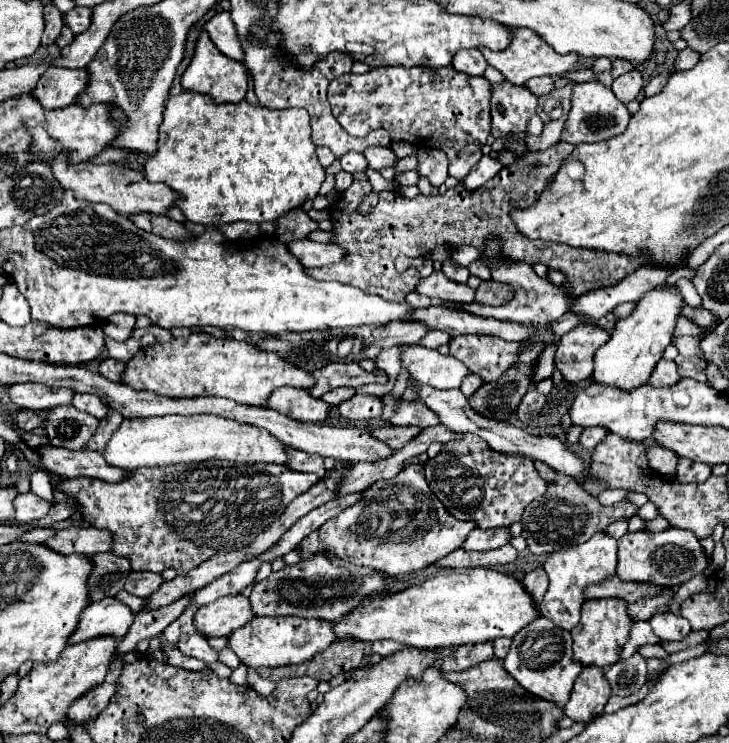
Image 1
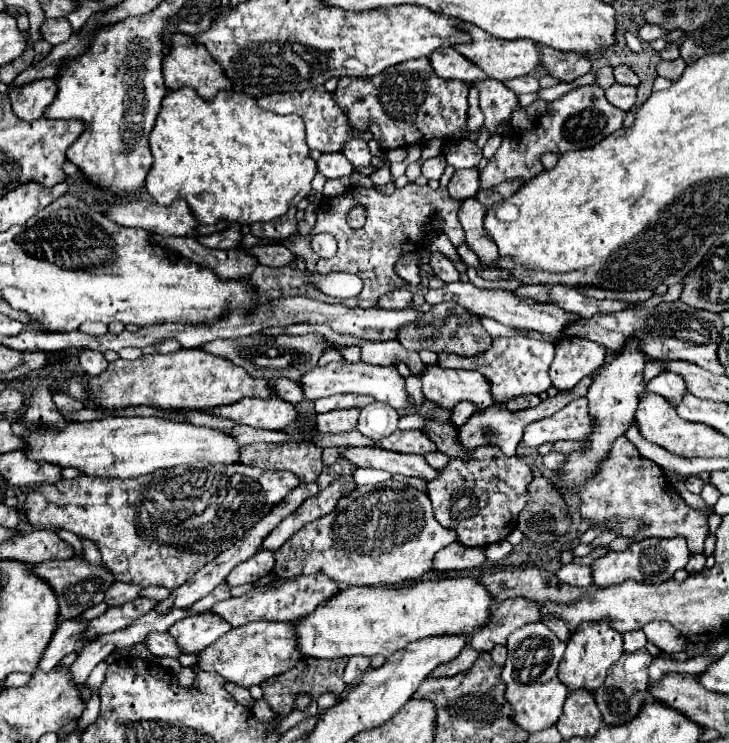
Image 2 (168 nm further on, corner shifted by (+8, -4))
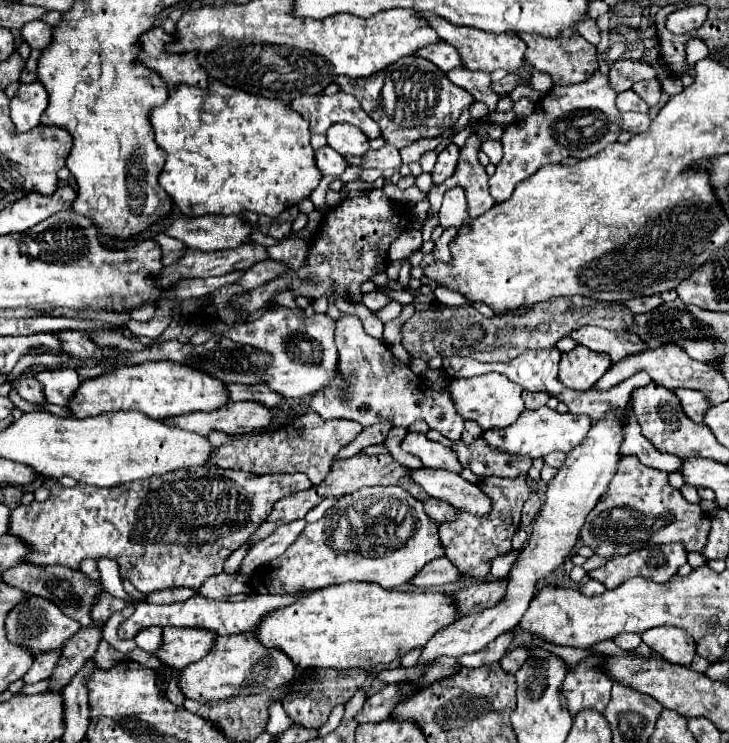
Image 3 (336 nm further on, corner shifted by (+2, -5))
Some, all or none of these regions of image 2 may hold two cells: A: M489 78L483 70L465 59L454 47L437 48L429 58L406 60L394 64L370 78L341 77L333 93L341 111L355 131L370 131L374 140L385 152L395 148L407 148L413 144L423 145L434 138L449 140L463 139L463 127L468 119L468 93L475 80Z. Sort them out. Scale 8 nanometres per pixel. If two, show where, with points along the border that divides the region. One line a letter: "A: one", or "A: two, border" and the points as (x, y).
A: two, border (429, 58), (429, 64), (441, 77), (444, 79), (460, 79), (469, 85)

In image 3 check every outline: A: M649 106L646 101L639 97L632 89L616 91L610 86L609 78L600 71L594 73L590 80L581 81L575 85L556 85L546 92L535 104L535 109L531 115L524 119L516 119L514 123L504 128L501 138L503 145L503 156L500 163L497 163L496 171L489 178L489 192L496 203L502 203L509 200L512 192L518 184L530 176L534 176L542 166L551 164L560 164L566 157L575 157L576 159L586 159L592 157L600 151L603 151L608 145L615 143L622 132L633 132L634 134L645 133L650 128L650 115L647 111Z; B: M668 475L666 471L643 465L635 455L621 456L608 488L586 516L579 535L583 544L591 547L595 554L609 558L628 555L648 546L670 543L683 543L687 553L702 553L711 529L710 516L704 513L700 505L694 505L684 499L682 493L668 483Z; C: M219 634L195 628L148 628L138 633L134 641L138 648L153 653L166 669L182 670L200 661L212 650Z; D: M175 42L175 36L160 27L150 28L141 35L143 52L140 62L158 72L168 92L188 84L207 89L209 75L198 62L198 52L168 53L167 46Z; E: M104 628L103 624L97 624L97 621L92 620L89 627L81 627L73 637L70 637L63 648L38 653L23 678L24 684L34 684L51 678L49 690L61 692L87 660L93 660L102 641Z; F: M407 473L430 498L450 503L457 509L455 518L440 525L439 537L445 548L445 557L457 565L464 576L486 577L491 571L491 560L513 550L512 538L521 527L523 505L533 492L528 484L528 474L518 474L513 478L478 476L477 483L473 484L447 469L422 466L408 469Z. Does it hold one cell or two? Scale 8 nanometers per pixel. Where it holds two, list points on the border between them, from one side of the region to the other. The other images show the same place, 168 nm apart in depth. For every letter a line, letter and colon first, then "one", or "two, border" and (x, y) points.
A: two, border (617, 94), (614, 103), (618, 109), (646, 112)
B: one
C: two, border (163, 628), (160, 647), (153, 654)
D: one
E: two, border (61, 648), (59, 660), (51, 672), (51, 677)
F: two, border (474, 484), (489, 499), (490, 510), (483, 515), (468, 512), (465, 509), (457, 510)

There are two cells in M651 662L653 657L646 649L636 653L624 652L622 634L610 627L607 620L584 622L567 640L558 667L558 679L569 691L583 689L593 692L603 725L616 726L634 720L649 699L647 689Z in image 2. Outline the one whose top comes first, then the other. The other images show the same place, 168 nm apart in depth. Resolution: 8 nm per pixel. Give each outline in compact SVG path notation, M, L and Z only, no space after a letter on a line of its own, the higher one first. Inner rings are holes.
M607 620L584 622L567 640L565 652L558 667L558 679L569 691L583 689L594 693L601 684L604 684L611 666L620 660L622 654L624 654L622 634L610 627Z
M646 649L636 651L636 653L624 652L620 660L611 666L604 684L593 693L596 705L603 718L603 725L607 727L621 725L634 720L644 703L647 702L647 689L650 683L649 666L653 662L653 657Z

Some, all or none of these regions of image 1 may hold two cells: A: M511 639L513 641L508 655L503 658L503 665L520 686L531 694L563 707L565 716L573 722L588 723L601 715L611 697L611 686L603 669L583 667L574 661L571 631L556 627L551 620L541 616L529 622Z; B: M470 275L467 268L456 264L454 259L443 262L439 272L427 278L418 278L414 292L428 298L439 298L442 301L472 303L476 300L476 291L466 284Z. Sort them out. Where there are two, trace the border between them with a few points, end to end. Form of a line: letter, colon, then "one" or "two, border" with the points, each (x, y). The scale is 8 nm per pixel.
A: two, border (582, 666), (575, 677), (569, 697), (562, 706)
B: two, border (440, 271), (450, 279), (465, 283)

